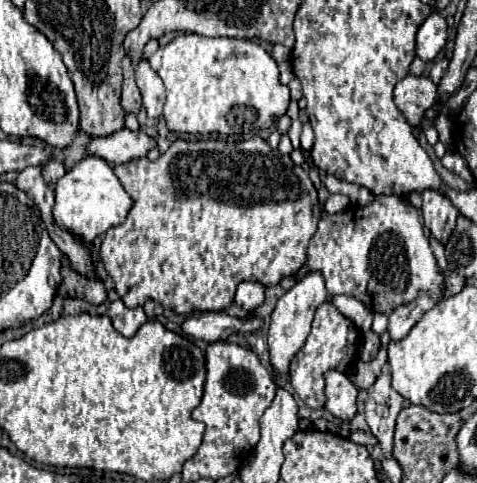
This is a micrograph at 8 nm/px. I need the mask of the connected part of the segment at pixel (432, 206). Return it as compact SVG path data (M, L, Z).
M427 190L421 194L423 198L423 220L425 220L425 226L431 230L431 234L445 246L449 242L449 236L453 234L453 228L455 228L455 222L457 222L457 216L459 212L455 210L455 206L445 198L441 196L439 192L433 192L433 190Z

